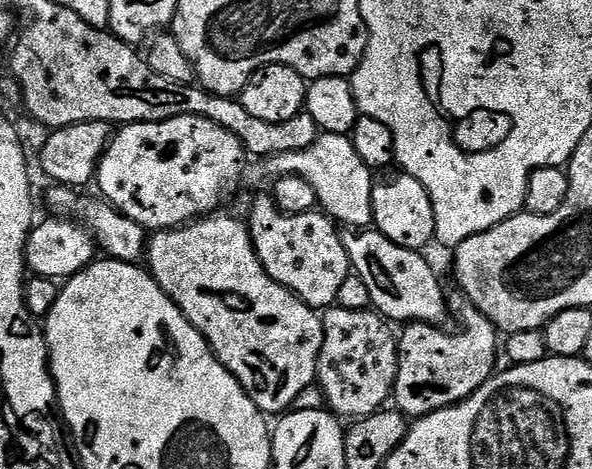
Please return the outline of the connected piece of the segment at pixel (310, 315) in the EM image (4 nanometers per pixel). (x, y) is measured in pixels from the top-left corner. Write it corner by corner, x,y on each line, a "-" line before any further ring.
209,215
178,229
153,232
146,245
146,265
162,291
208,340
218,360
242,383
246,395
250,395
261,413
280,415
291,410
294,399
316,381
324,323
317,310
282,287
262,267
247,224
220,216

